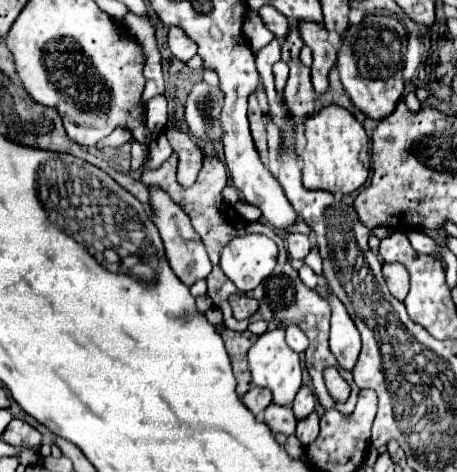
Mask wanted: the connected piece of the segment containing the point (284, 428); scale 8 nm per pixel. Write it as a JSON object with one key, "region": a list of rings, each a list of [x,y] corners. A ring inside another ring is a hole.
{"region":[[[270,404],[264,410],[264,422],[270,426],[270,430],[274,434],[282,432],[282,434],[290,436],[290,434],[294,434],[294,428],[296,428],[296,416],[294,416],[294,412],[292,412],[290,406]]]}

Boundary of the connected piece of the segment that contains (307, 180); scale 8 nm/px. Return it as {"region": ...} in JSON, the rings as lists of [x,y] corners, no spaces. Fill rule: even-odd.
{"region":[[[326,106],[304,124],[306,148],[302,152],[302,182],[306,190],[328,190],[332,194],[350,194],[358,190],[370,170],[368,136],[364,126],[344,108]]]}

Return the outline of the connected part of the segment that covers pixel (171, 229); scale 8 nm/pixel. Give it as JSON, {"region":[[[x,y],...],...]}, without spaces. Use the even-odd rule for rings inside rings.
{"region":[[[148,186],[148,192],[150,192],[150,216],[152,216],[152,220],[160,232],[160,238],[164,242],[164,250],[166,250],[170,268],[186,286],[192,286],[194,282],[204,280],[212,272],[212,264],[206,254],[206,248],[202,244],[202,238],[190,224],[188,214],[178,204],[174,204],[170,200],[168,192],[162,192],[158,186]]]}

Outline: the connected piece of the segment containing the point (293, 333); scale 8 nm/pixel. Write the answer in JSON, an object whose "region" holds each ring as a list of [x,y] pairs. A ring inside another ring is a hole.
{"region":[[[296,326],[286,328],[286,342],[288,342],[288,346],[290,346],[294,352],[298,352],[298,354],[308,348],[308,338],[306,338],[306,334],[304,334],[300,328],[296,328]]]}

